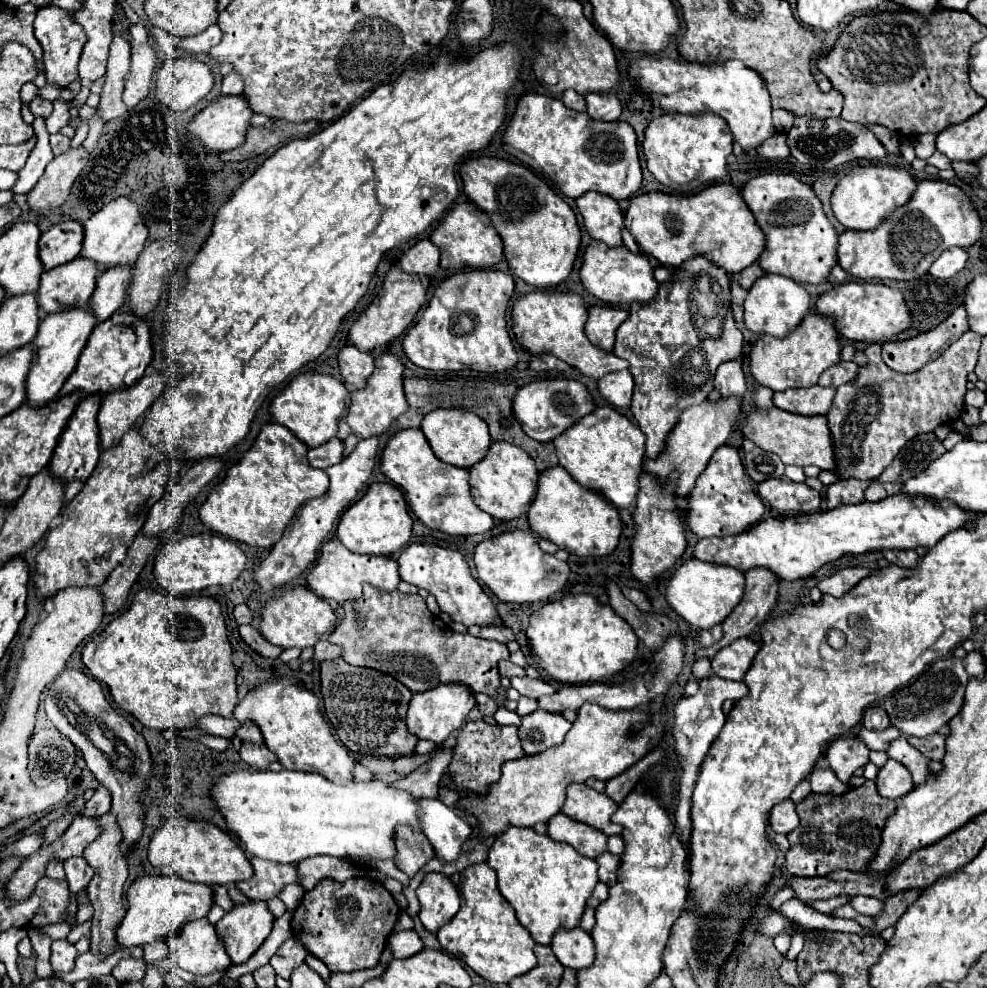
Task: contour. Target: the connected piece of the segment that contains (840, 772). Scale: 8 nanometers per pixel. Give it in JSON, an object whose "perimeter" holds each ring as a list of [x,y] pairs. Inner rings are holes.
{"perimeter":[[[840,736],[826,750],[828,764],[842,782],[848,782],[852,772],[868,762],[868,754],[868,746],[864,746],[864,742],[854,736]]]}

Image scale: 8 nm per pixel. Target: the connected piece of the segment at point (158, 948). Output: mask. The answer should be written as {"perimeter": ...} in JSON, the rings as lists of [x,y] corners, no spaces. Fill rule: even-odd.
{"perimeter":[[[158,940],[158,942],[154,942],[154,944],[144,946],[144,960],[146,960],[148,964],[160,962],[160,960],[168,958],[168,954],[170,954],[170,948],[168,948],[166,940]]]}

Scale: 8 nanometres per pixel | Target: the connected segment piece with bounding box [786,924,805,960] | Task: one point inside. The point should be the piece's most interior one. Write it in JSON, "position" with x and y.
{"position":[797,941]}

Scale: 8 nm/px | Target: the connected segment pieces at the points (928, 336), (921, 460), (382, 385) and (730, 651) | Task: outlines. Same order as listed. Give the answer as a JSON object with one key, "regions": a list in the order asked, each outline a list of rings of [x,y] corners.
{"regions":[[[[958,306],[940,326],[922,332],[908,340],[884,342],[882,358],[894,372],[916,372],[930,360],[938,358],[960,334],[968,330],[968,318],[964,306]]],[[[924,432],[914,436],[910,442],[906,442],[904,450],[900,450],[900,454],[894,458],[892,466],[888,466],[878,482],[906,482],[908,478],[920,474],[922,470],[926,470],[932,460],[936,460],[938,456],[942,456],[946,452],[942,440],[936,438],[934,432]]],[[[384,350],[376,356],[374,362],[376,362],[376,368],[374,368],[372,378],[368,378],[364,390],[352,392],[350,412],[344,418],[344,426],[360,438],[370,438],[372,434],[386,432],[398,420],[398,416],[402,416],[408,410],[408,400],[404,394],[404,364],[402,364],[402,360],[396,354],[392,354],[390,350]]],[[[738,638],[732,644],[718,650],[718,654],[712,658],[712,670],[722,678],[742,680],[750,670],[758,650],[760,646],[750,638]]]]}

